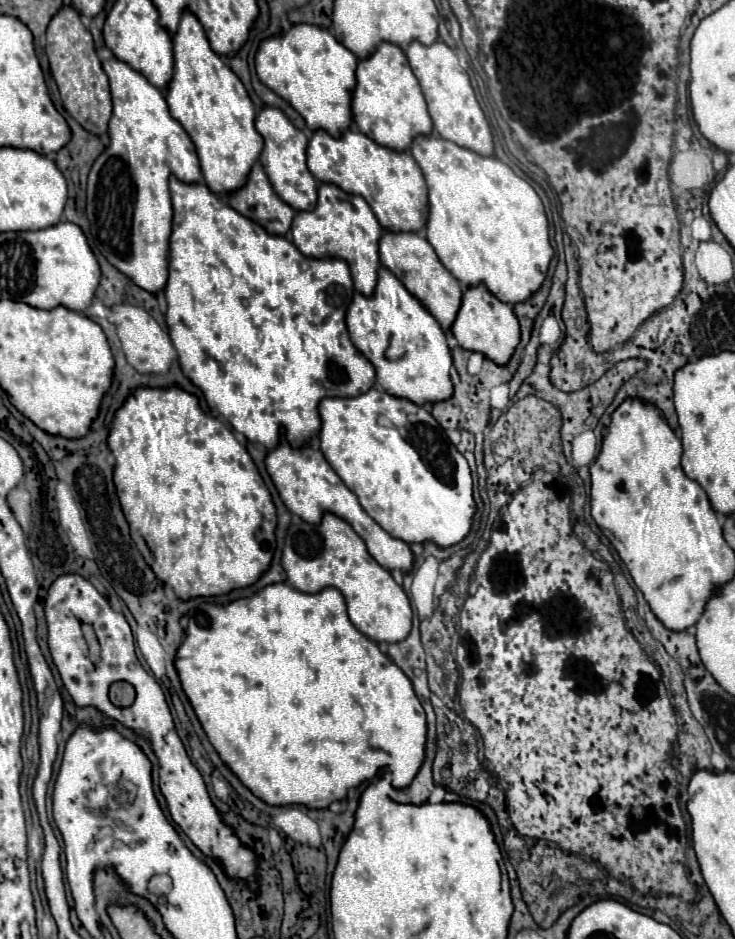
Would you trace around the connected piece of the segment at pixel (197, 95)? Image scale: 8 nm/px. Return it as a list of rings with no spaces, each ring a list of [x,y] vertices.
[[[186,11],[174,35],[174,77],[168,85],[166,101],[170,113],[196,145],[204,183],[212,193],[224,197],[228,189],[244,185],[248,169],[258,161],[264,141],[254,127],[256,111],[242,81],[210,49],[200,21]]]

